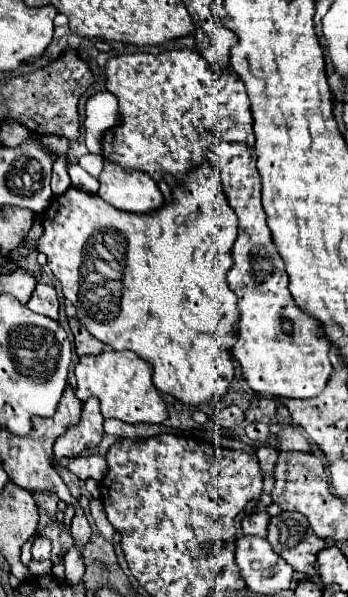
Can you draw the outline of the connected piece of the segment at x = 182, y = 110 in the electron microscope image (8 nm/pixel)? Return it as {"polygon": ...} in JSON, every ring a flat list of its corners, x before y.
{"polygon":[[170,50,160,54,120,54,106,64,106,88,118,96,122,120,102,136,102,156,120,168,132,172,146,172,156,182,162,174,172,174,178,182,184,180,190,170,198,168,206,160,220,170,222,188,228,196,230,208,240,220,238,238,232,248,234,266,228,272,228,284,238,296,238,342,232,348,234,358,242,366,242,376,250,388,264,398,314,398,318,396,332,372,328,358,328,340,322,336,320,324,306,316,288,292,288,276,278,250,272,244,270,230,266,226,266,212,260,202,260,176,256,170,254,154,254,134,252,134,252,114,246,88,238,74,230,68,214,70,206,58,196,50]]}

